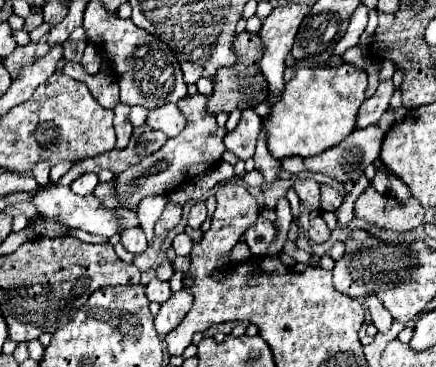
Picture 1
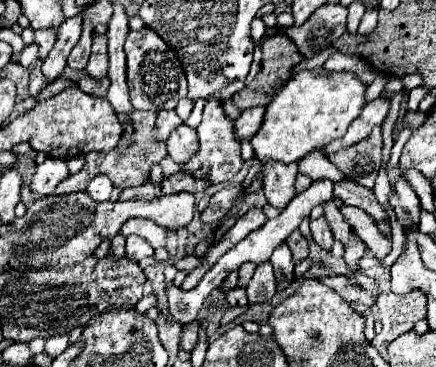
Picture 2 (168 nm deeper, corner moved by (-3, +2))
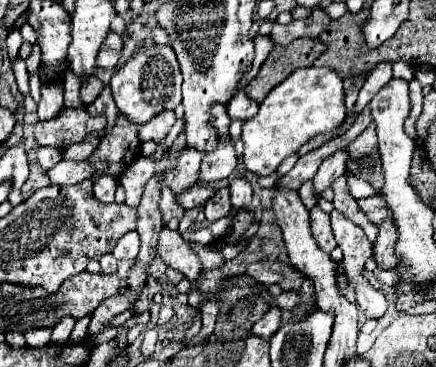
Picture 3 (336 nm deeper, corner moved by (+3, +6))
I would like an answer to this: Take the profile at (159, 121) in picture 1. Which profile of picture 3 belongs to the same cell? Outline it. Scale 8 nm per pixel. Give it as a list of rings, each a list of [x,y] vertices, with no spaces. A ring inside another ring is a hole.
[[[183,146],[179,152],[177,152],[177,166],[169,168],[165,172],[165,184],[175,192],[179,194],[181,190],[187,190],[189,186],[193,186],[197,182],[197,170],[199,170],[199,164],[201,164],[201,150],[197,148],[189,148],[189,146]]]

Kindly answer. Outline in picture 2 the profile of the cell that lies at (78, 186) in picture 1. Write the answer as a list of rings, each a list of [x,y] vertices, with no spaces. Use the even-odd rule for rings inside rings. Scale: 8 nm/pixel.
[[[97,176],[97,178],[93,178],[93,180],[89,182],[89,186],[87,186],[87,194],[89,194],[93,200],[97,200],[97,202],[109,200],[109,198],[111,198],[111,190],[113,190],[113,184],[111,184],[111,180],[109,180],[107,176]]]

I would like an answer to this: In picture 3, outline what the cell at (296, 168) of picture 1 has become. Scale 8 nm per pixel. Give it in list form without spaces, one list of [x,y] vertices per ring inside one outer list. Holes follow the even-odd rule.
[[[347,174],[347,184],[349,184],[349,194],[353,198],[365,198],[365,196],[373,196],[373,194],[379,194],[379,190],[373,190],[365,180],[353,176],[353,174]]]

